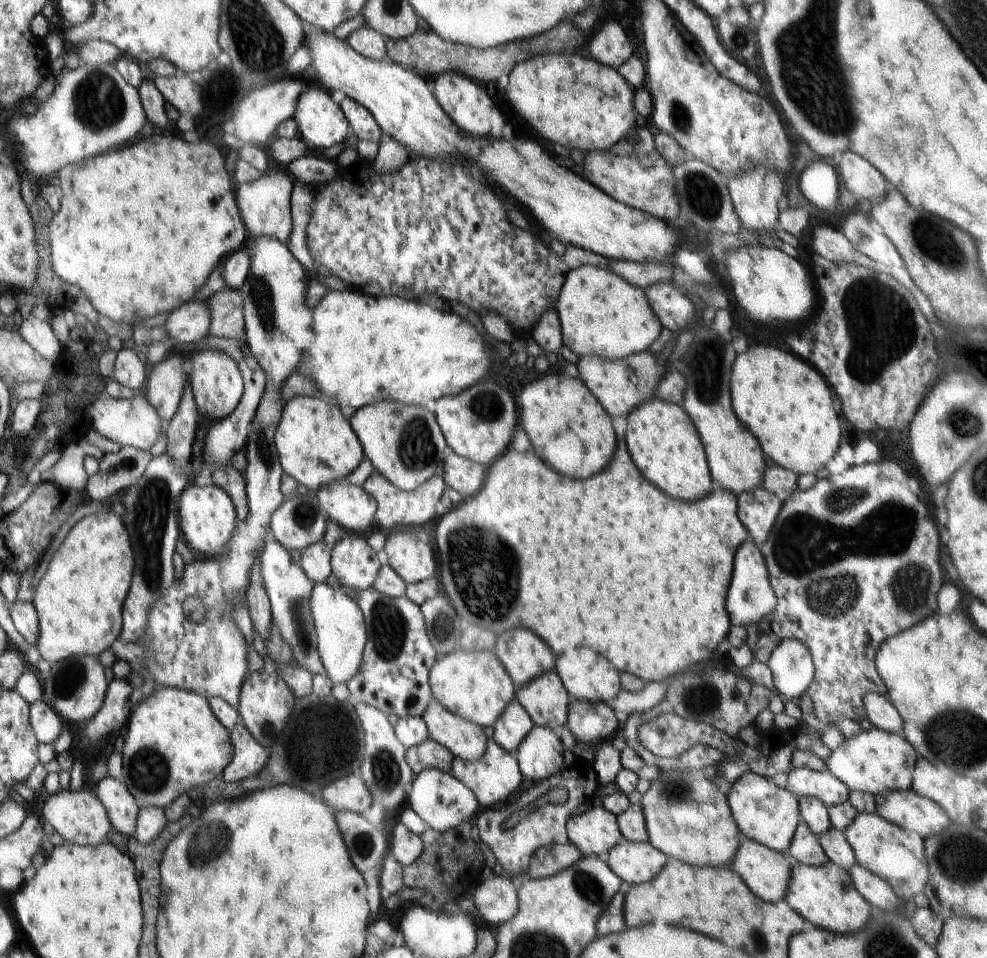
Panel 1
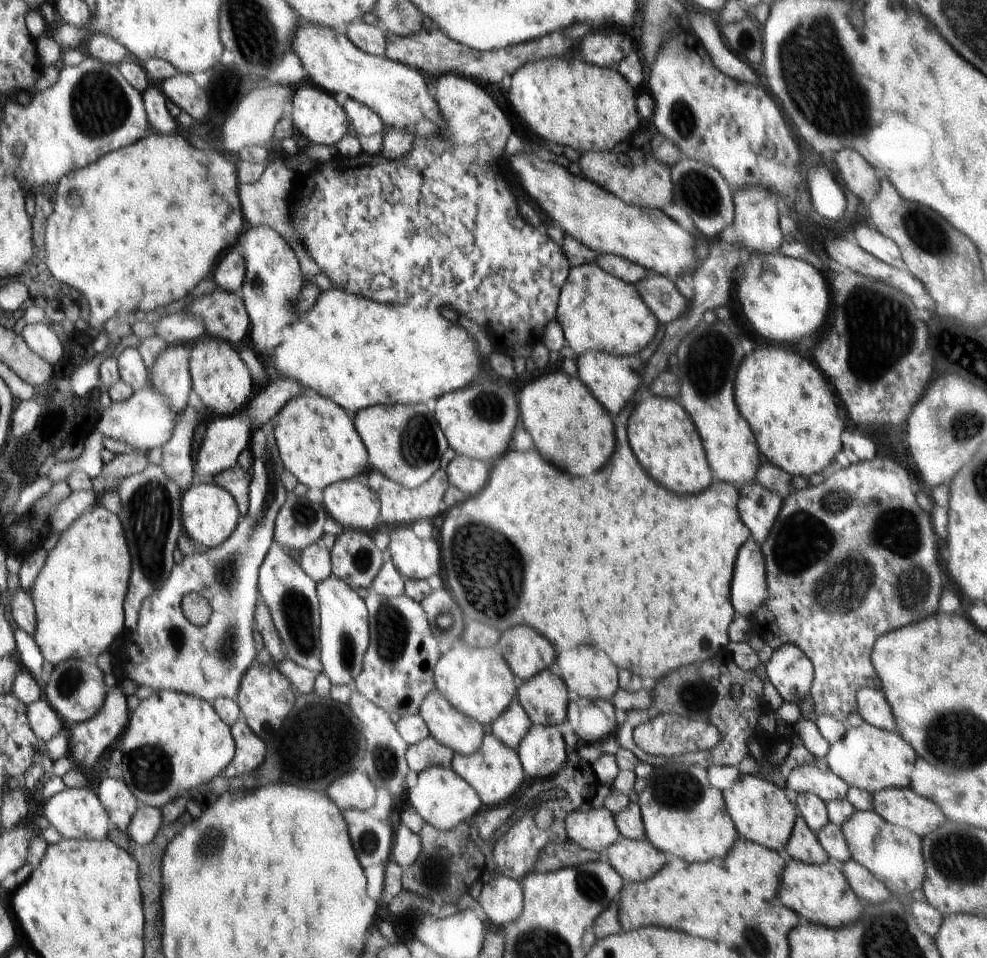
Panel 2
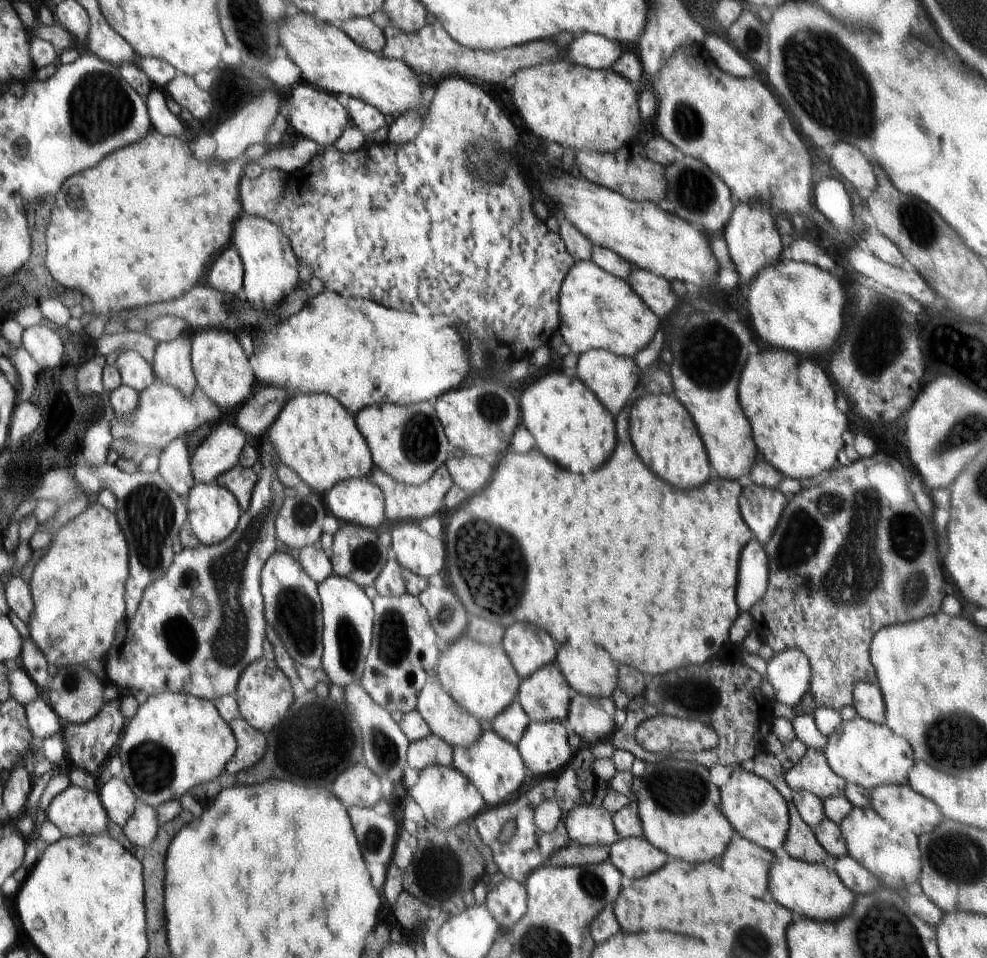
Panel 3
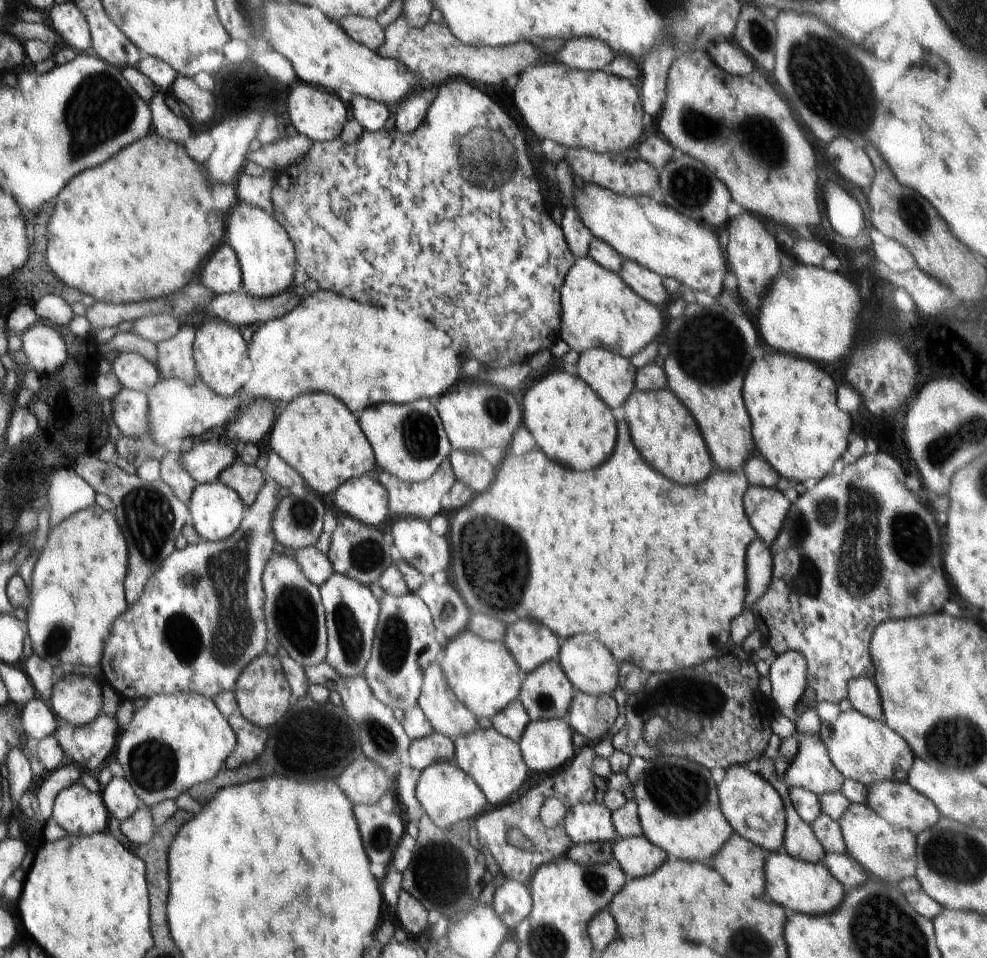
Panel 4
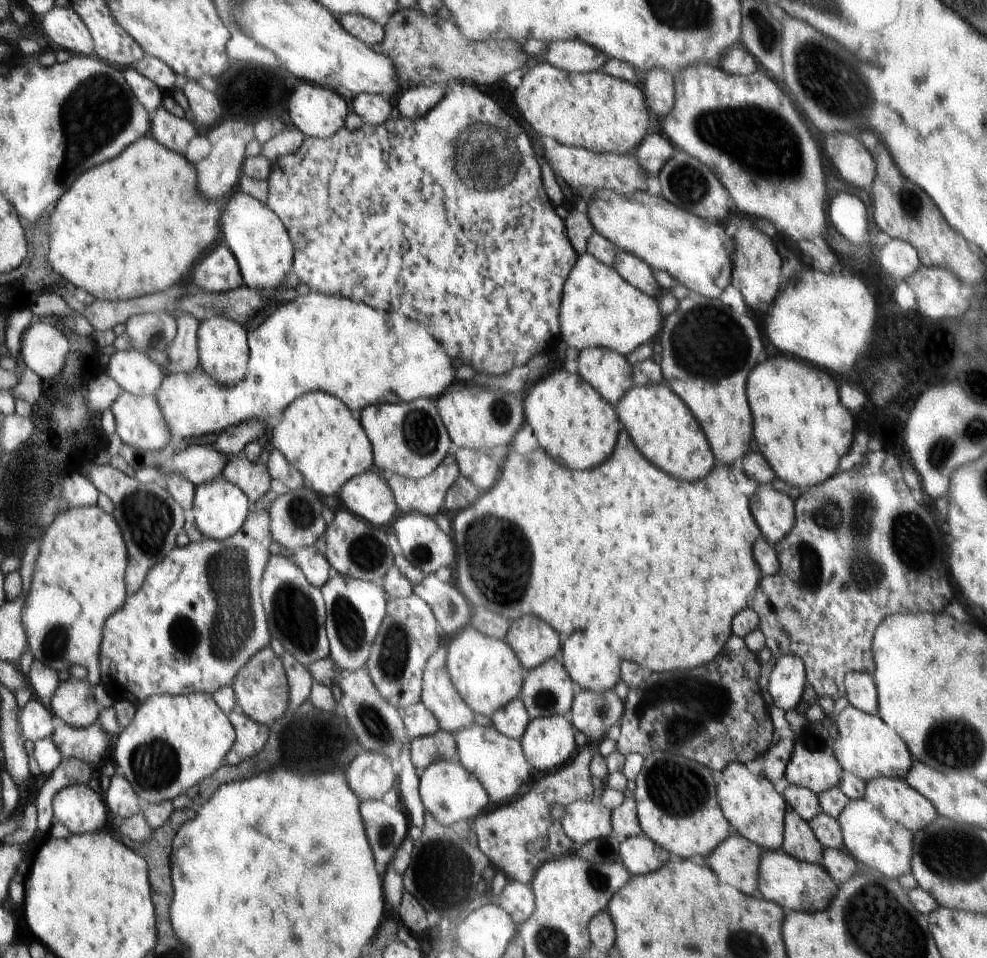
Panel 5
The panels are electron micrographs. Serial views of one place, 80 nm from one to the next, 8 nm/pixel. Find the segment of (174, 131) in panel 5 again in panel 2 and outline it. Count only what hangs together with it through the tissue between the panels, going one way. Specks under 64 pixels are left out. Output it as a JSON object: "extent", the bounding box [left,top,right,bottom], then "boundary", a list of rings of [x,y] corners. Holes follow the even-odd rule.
{"extent":[142,83,177,133],"boundary":[[[151,83],[142,93],[145,97],[146,114],[150,124],[159,133],[172,133],[177,120],[170,116],[166,107],[166,96],[157,84]]]}

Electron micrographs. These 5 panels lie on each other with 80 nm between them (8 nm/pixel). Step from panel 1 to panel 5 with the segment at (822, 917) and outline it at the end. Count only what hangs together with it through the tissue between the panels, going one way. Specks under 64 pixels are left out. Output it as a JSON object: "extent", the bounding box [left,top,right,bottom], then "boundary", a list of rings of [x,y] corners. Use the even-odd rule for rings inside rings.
{"extent":[759,850,838,912],"boundary":[[[762,850],[759,864],[759,890],[767,901],[779,904],[784,911],[818,912],[837,895],[838,884],[821,865],[796,860],[784,852]]]}

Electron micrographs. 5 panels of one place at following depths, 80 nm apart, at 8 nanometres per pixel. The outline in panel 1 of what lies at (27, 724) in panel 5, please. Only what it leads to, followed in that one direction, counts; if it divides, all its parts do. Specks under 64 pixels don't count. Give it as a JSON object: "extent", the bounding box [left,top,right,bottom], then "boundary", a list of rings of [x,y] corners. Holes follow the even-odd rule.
{"extent":[30,699,64,744],"boundary":[[[43,699],[37,700],[30,705],[32,725],[39,741],[44,742],[44,744],[53,744],[60,736],[64,727],[58,715]]]}

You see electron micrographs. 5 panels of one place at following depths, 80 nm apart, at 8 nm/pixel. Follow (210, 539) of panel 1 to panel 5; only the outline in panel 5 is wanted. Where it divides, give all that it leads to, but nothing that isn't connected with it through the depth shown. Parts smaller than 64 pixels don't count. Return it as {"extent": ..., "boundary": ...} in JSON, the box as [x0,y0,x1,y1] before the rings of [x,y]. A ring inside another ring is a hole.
{"extent":[191,477,250,541],"boundary":[[[222,477],[195,486],[191,509],[193,510],[196,526],[204,538],[208,537],[219,541],[230,539],[233,535],[236,535],[245,526],[250,512],[247,494],[242,492],[241,488],[224,480]]]}

